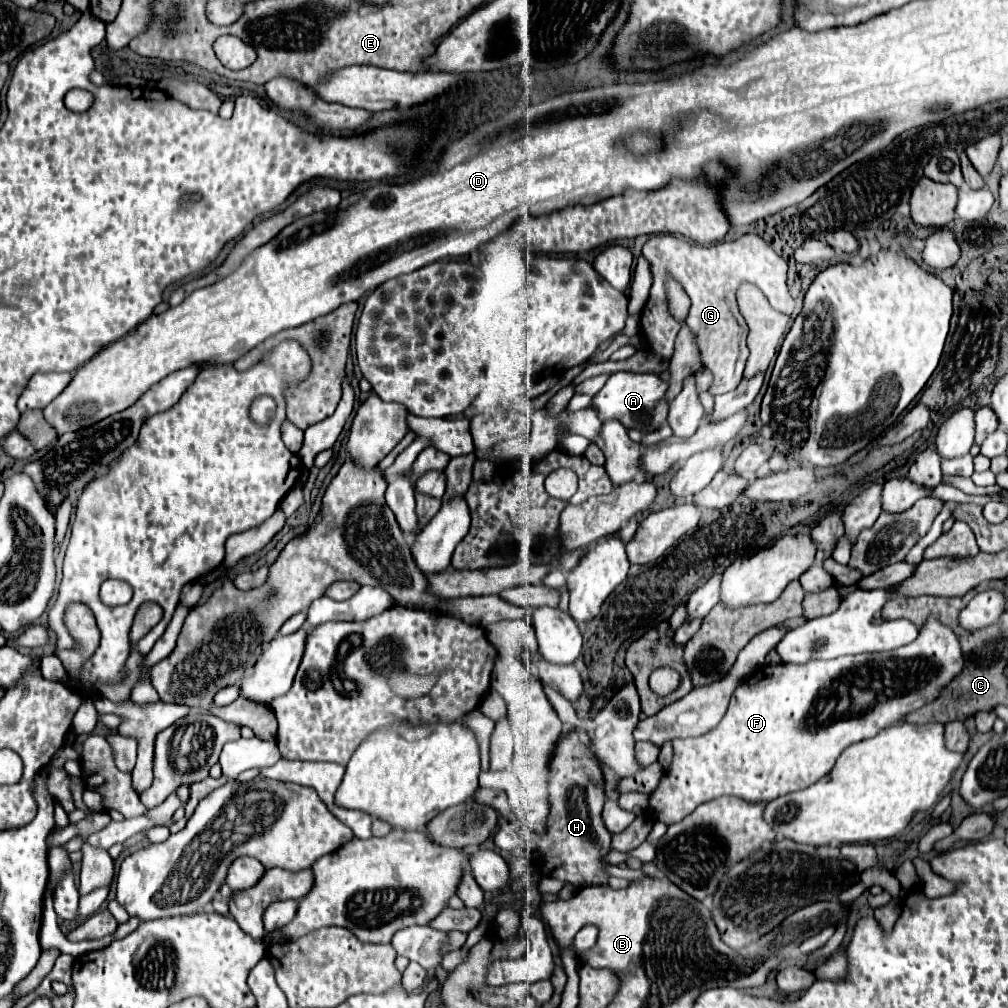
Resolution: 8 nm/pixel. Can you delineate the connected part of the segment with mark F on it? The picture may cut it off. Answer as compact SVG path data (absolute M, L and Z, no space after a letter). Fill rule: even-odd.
M930 618L930 620L922 626L918 638L916 638L912 644L906 644L906 646L902 646L902 648L898 648L898 650L892 650L892 652L874 652L874 654L840 656L840 658L834 658L834 660L810 660L810 662L806 662L806 664L802 664L802 666L798 666L798 664L776 664L776 666L764 664L762 668L754 670L754 672L734 690L732 700L730 700L730 706L728 706L724 718L720 720L720 724L718 724L716 728L712 728L710 732L706 732L706 734L702 734L702 736L698 736L698 738L678 738L678 740L672 740L672 748L674 748L672 764L670 764L668 772L660 778L660 782L658 782L658 786L654 788L654 792L650 794L648 808L650 808L650 812L652 812L652 816L654 816L656 820L660 820L660 822L664 822L664 824L670 826L670 824L676 824L676 822L684 820L690 812L694 812L696 806L700 806L700 804L704 804L704 802L708 802L708 800L714 800L714 798L718 798L718 796L738 796L738 798L742 798L742 800L746 800L746 802L770 802L770 800L774 800L774 798L778 798L778 796L784 796L784 794L790 794L790 792L796 792L796 790L804 790L804 788L812 786L814 782L818 782L822 776L826 776L826 774L832 770L836 758L840 756L840 752L842 752L844 748L848 748L850 744L860 742L860 740L864 740L864 738L876 736L880 730L884 730L884 728L888 728L888 726L892 726L892 724L902 722L902 718L904 718L908 712L918 710L922 704L932 702L932 700L938 696L938 692L942 692L942 688L944 688L954 676L960 674L962 664L964 664L964 660L962 660L962 652L960 652L960 642L958 642L958 638L954 636L954 632L952 632L948 626L944 626L944 624L938 622L936 618Z

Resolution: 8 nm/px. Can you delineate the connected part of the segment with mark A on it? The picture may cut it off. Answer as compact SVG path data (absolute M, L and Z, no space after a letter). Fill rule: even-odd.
M614 372L604 388L594 396L592 404L598 408L600 420L614 418L626 428L636 428L642 432L658 430L668 418L666 402L666 382L658 374L634 374L634 372Z

